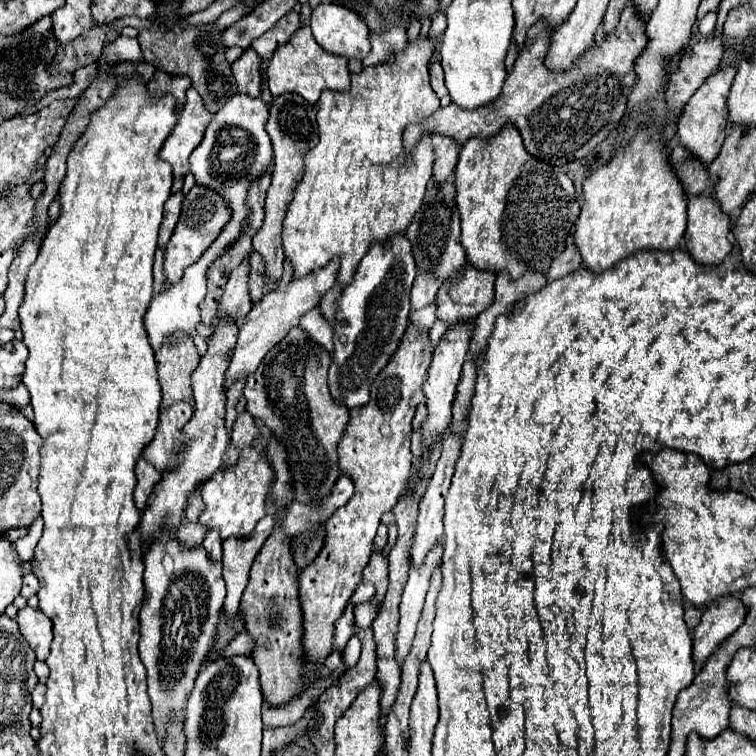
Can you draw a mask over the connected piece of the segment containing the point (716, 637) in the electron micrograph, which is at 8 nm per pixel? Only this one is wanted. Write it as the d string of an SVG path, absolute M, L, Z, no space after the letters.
M738 597L718 599L718 603L708 605L700 625L694 629L692 659L696 667L702 667L706 659L742 625L744 615L746 607L738 603Z

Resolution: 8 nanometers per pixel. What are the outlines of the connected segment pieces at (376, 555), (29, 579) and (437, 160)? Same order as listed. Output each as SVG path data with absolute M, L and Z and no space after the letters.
M380 523L378 533L374 537L374 551L370 555L368 565L364 567L364 573L362 573L362 579L374 583L374 587L376 587L376 595L372 597L372 601L376 601L378 611L384 603L384 595L388 589L388 557L382 551L384 545L386 545L386 525Z
M28 573L26 577L24 577L24 585L22 585L22 597L32 597L32 595L36 595L38 593L38 589L40 589L40 585L38 585L38 579L32 575L32 573Z
M440 135L432 137L432 145L434 145L434 181L442 185L454 173L458 161L458 145L452 139Z

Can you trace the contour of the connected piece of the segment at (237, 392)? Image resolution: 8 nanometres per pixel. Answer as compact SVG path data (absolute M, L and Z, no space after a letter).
M244 379L242 383L234 383L234 387L230 387L230 391L226 393L228 401L226 401L226 431L232 431L232 425L236 421L236 417L246 411L246 399L242 395L242 387L244 387Z

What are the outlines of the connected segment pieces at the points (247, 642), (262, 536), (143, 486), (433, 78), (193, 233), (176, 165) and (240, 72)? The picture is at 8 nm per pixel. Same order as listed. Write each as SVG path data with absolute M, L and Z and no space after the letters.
M242 633L240 637L232 639L226 649L222 653L218 653L220 657L234 657L234 655L244 655L244 653L250 653L254 649L254 639L250 639L250 635Z
M268 511L264 519L256 525L256 529L248 537L230 537L224 541L224 559L222 559L222 575L228 587L228 595L224 601L224 619L228 623L234 623L238 615L238 605L240 605L240 595L248 583L248 571L250 565L264 545L266 537L272 533L276 525L276 513Z
M140 457L136 463L136 477L138 477L138 485L136 485L134 501L136 501L138 509L144 509L146 501L150 497L150 491L154 489L154 483L158 483L158 479L162 475L144 457Z
M438 59L430 63L430 83L432 83L432 89L438 97L444 97L448 93L444 87L444 71L442 71L442 65Z
M198 183L190 189L190 193L184 197L180 221L174 229L174 235L172 235L172 239L166 247L166 255L164 255L164 273L166 273L168 285L178 283L178 279L182 279L182 271L188 265L196 263L200 259L200 255L214 243L214 239L222 233L222 229L230 221L230 213L232 213L230 205L214 189L210 189L206 185L198 185Z
M192 87L186 91L186 103L180 111L178 123L172 129L170 137L164 141L158 157L170 163L174 177L184 179L190 171L188 157L200 145L206 125L212 121L212 115L202 107L202 97Z
M252 47L232 63L232 75L238 83L238 93L260 97L260 81L262 81L260 69L262 69L262 59L256 55Z

